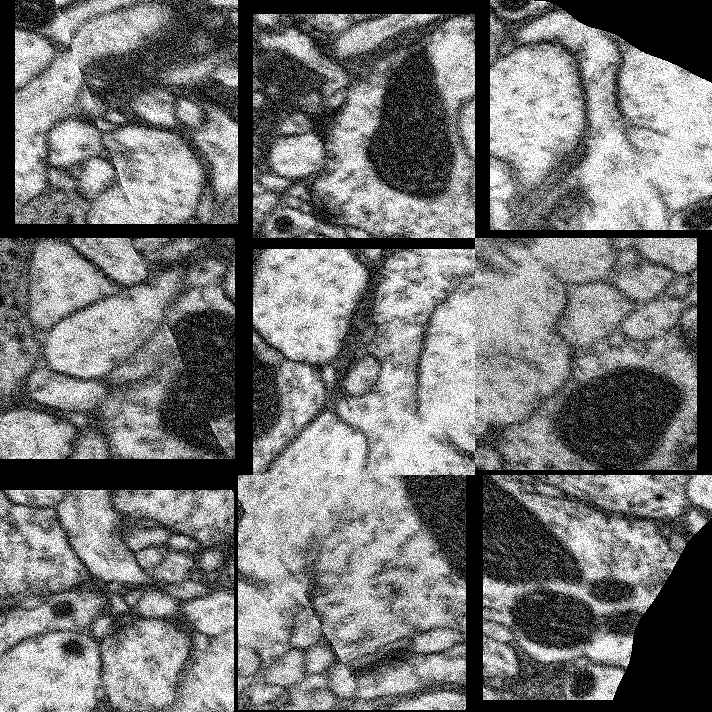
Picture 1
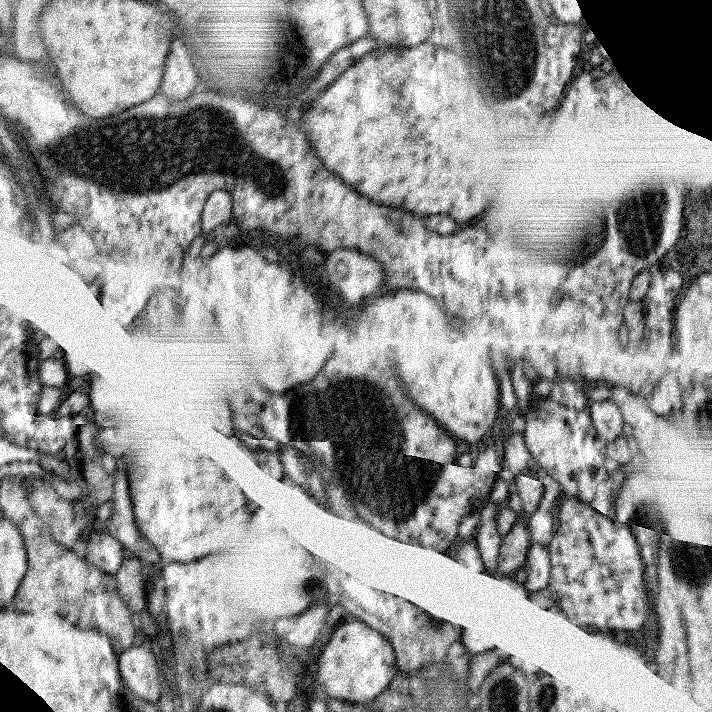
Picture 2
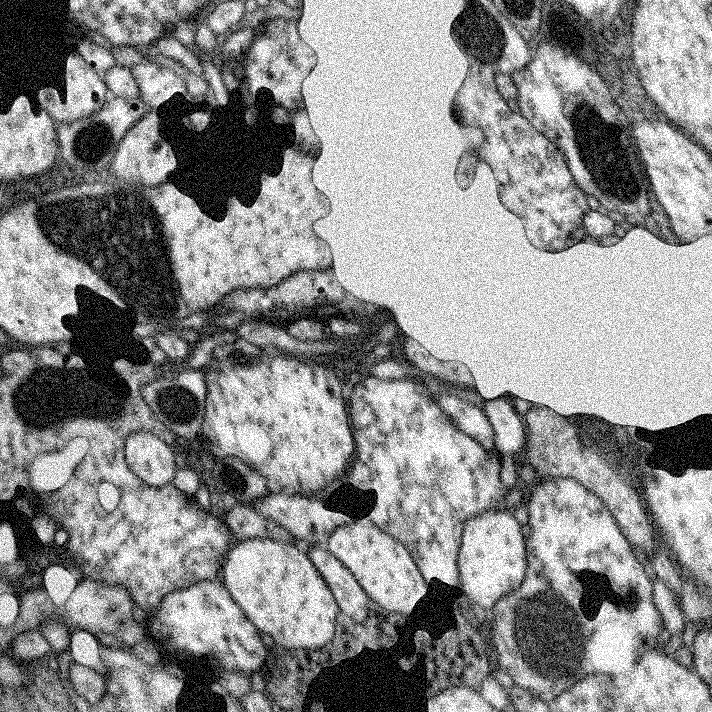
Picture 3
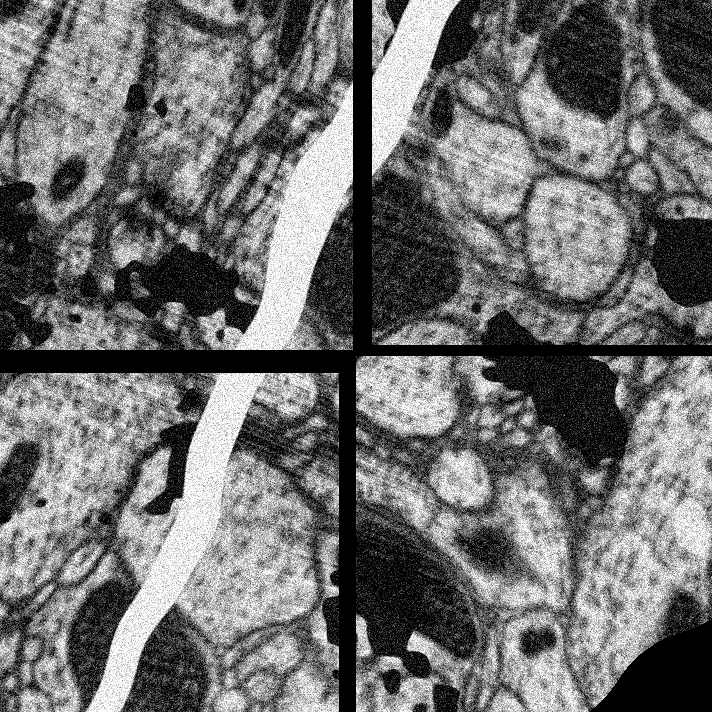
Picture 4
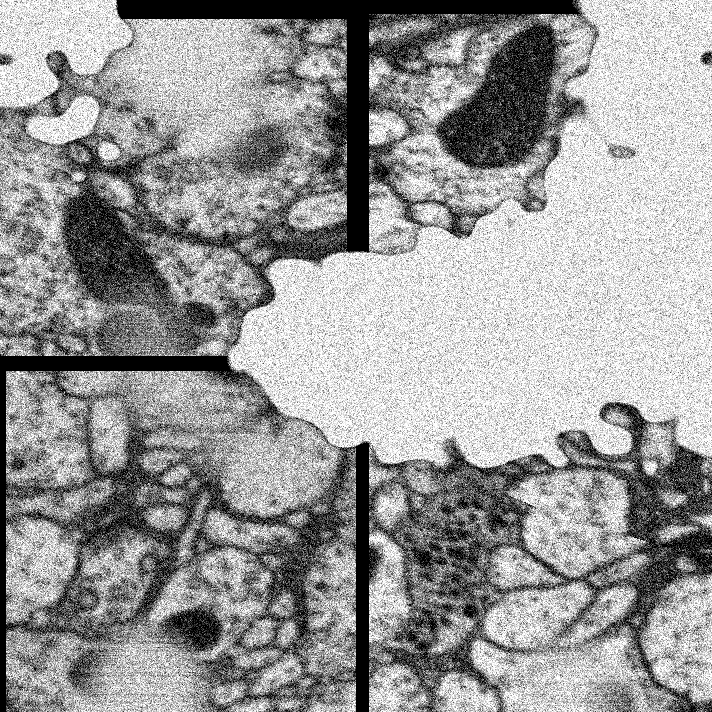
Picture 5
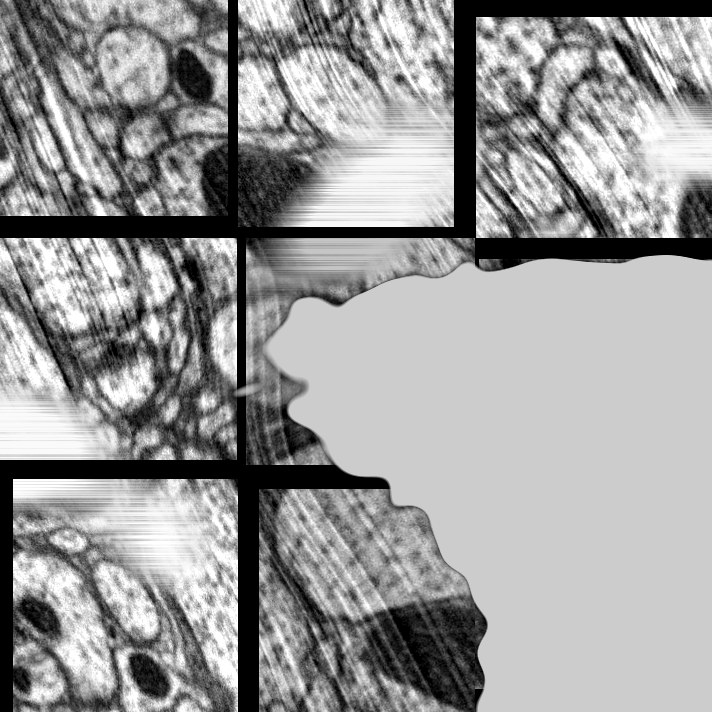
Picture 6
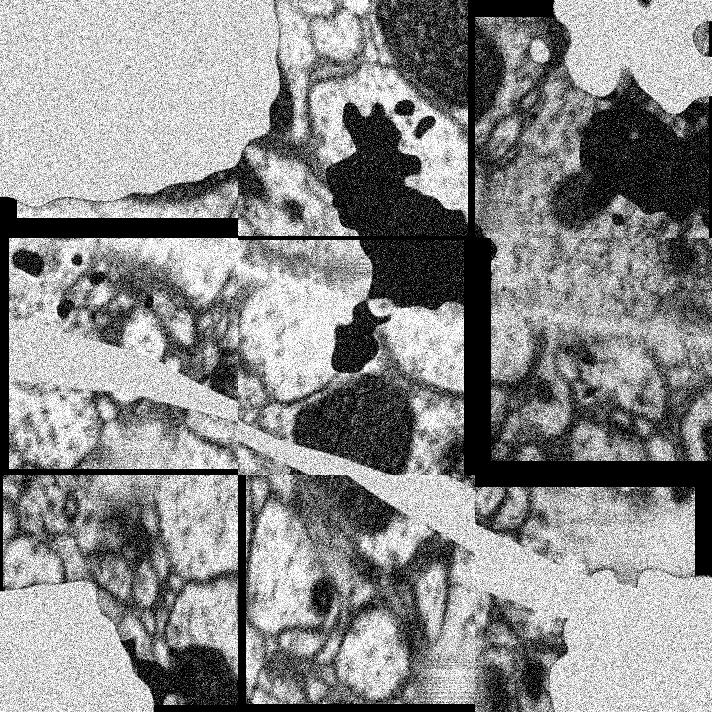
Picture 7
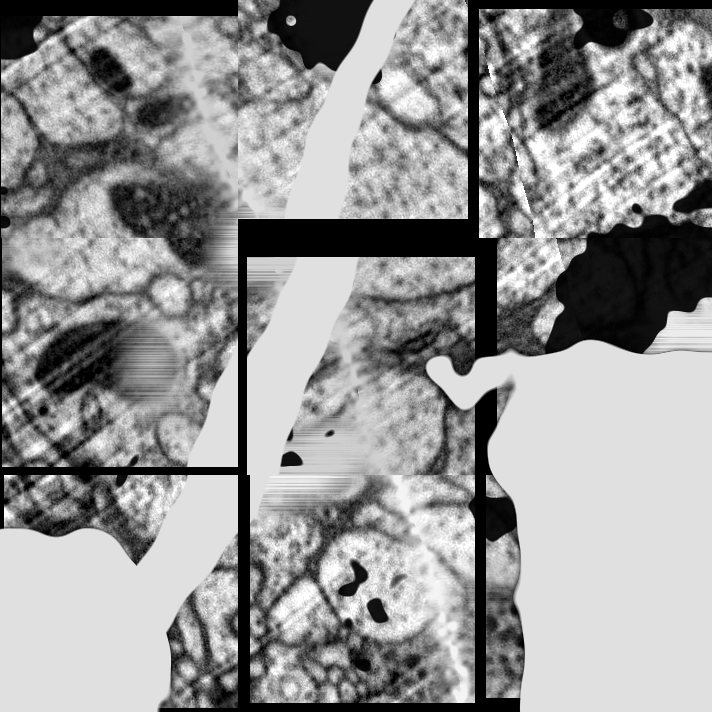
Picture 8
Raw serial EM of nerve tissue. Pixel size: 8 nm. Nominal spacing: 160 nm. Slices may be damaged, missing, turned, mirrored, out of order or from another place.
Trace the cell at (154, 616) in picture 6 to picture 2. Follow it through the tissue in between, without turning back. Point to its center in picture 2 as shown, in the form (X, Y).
(704, 320)

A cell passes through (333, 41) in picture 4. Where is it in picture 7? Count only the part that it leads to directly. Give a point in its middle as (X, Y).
(431, 588)

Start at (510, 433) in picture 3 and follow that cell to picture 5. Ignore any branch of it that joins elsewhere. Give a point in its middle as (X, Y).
(152, 462)

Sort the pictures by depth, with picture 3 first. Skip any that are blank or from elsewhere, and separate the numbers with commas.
3, 8, 5, 1, 2, 7, 4, 6

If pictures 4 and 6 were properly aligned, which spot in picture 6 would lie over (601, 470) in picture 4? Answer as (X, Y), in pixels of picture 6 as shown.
(598, 216)

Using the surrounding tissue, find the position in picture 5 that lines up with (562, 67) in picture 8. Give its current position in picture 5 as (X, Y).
(122, 275)

